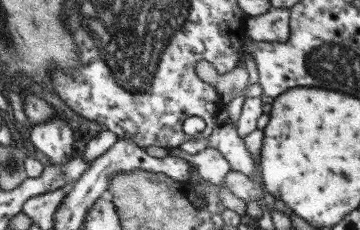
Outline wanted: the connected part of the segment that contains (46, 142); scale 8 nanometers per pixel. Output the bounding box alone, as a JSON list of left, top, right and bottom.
[28,116,72,166]

